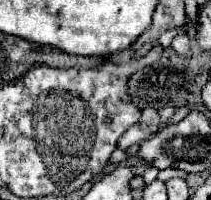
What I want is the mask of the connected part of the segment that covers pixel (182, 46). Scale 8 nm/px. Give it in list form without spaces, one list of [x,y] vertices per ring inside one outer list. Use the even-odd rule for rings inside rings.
[[[183,35],[183,37],[175,37],[175,41],[171,43],[171,49],[173,49],[179,57],[189,57],[189,53],[191,53],[189,37],[187,37],[187,35]]]

